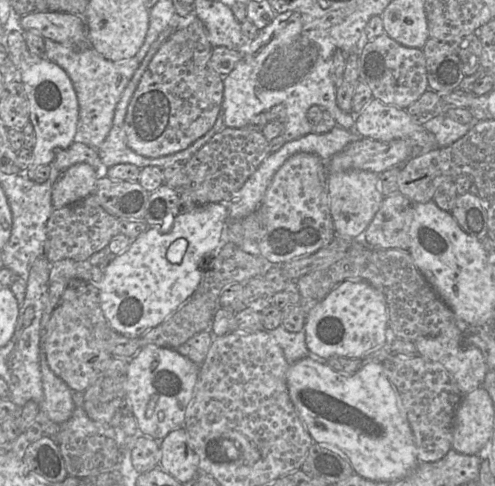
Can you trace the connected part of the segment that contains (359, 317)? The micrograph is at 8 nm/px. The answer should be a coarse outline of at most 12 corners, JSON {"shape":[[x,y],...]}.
{"shape":[[339,283],[306,315],[308,350],[361,359],[386,343],[383,290]]}

